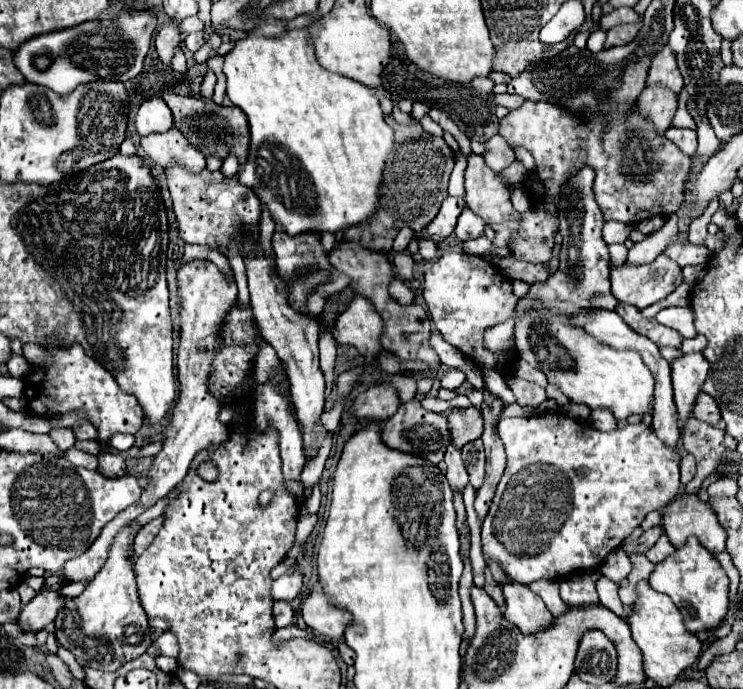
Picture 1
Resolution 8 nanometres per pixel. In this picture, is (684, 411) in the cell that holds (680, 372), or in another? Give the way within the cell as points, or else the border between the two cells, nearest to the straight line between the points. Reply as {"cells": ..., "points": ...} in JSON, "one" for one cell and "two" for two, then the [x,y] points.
{"cells":"one","points":[[682,407]]}

